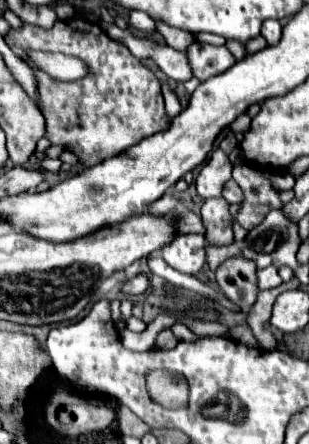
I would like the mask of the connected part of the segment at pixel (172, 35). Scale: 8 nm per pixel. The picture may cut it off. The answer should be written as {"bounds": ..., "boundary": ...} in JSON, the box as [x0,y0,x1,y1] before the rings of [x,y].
{"bounds":[156,21,194,51],"boundary":[[[156,21],[156,29],[166,39],[166,43],[178,51],[186,51],[186,47],[194,41],[194,37],[188,31],[178,31],[174,27],[166,27],[164,23],[158,23],[158,21]]]}

